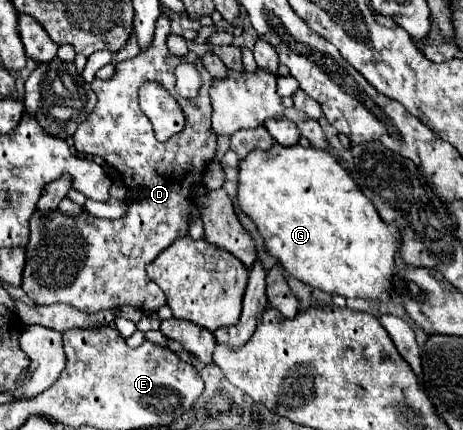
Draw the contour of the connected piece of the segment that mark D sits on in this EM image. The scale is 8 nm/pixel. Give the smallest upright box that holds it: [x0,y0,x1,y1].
[21,16,217,312]

